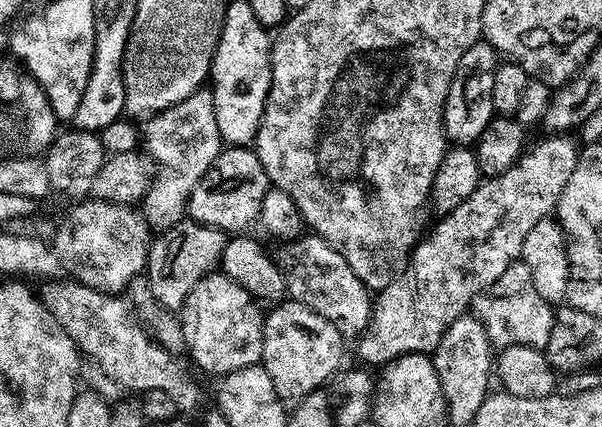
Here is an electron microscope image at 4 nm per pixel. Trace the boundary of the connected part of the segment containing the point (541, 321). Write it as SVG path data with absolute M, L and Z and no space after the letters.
M519 260L512 262L510 268L506 268L498 280L494 280L494 284L474 296L470 313L482 324L490 344L497 351L511 346L529 346L535 350L547 347L556 319L553 303L545 300L542 292L534 288L534 276L530 276L530 268L526 268L526 264Z

